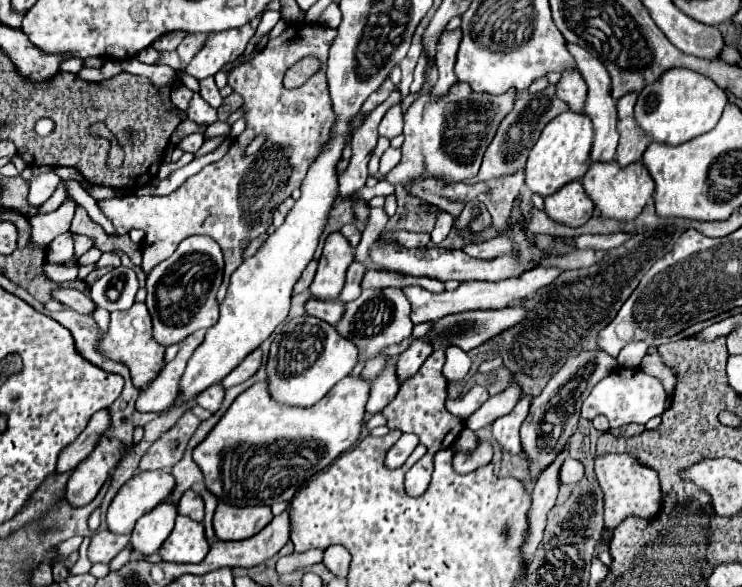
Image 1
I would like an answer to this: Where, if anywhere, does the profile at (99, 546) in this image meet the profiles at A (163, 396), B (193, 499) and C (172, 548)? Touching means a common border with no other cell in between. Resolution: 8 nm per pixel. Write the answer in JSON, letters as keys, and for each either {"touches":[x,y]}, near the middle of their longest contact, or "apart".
{"A":"apart","B":"apart","C":"apart"}

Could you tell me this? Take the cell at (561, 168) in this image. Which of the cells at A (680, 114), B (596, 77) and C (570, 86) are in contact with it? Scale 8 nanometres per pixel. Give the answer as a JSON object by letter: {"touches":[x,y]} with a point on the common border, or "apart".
{"A":"apart","B":{"touches":[593,136]},"C":{"touches":[575,113]}}

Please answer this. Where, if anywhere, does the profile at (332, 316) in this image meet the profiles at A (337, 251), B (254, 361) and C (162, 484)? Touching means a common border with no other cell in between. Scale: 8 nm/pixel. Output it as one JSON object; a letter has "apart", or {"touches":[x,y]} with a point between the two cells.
{"A":{"touches":[324,299]},"B":"apart","C":"apart"}

